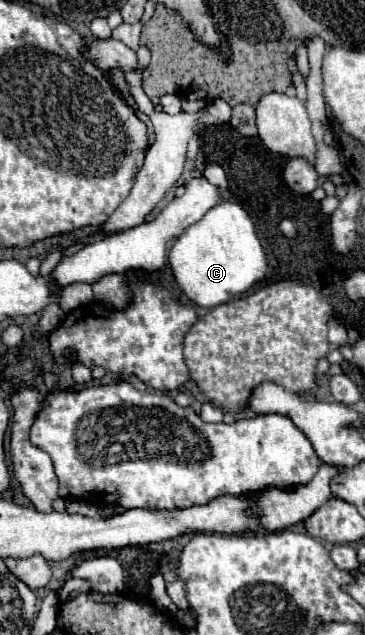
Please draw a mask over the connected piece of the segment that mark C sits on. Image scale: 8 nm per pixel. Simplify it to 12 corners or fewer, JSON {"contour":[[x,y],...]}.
{"contour":[[230,200],[186,228],[168,262],[200,308],[248,292],[268,266]]}

